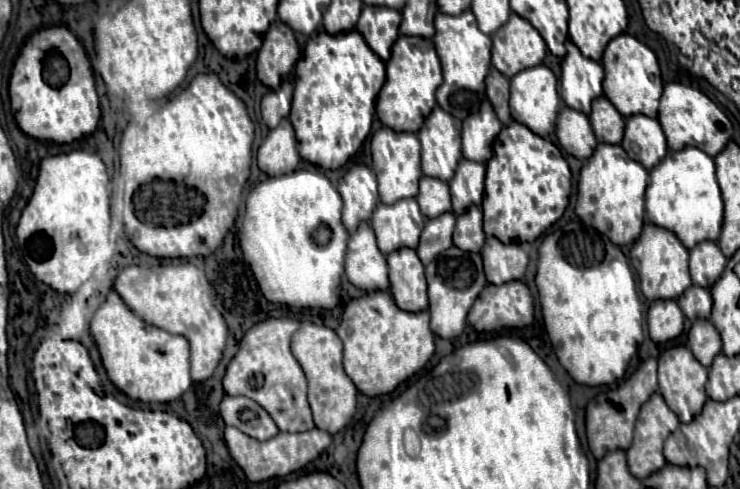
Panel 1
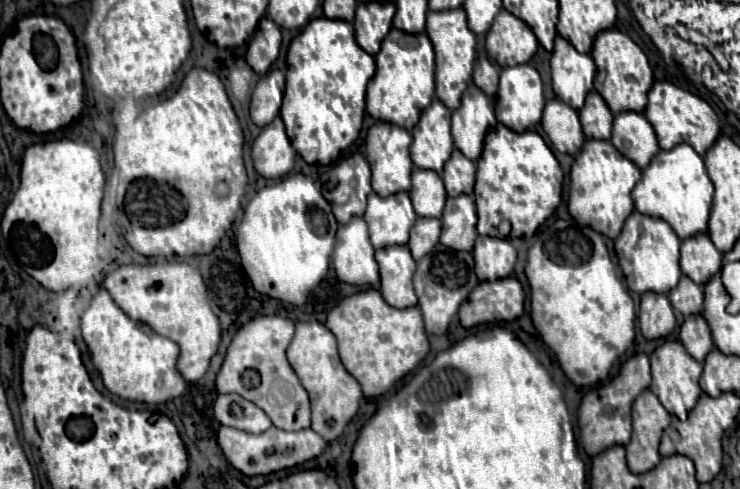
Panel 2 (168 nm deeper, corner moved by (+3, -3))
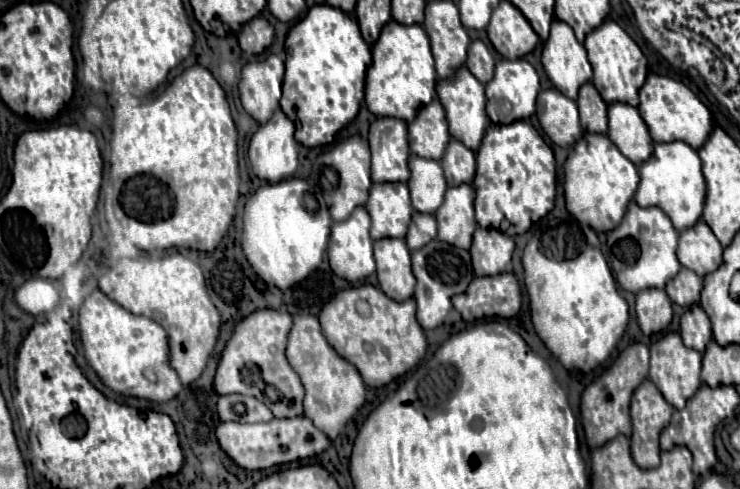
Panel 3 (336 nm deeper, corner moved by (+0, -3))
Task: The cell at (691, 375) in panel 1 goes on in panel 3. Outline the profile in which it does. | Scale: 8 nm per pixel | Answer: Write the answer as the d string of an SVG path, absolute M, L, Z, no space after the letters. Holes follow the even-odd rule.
M667 333L651 345L651 371L649 371L649 377L657 385L657 389L665 397L665 401L669 405L673 405L675 409L683 409L687 399L693 397L695 391L701 387L699 371L701 371L701 353L697 353L695 349L685 347L679 333Z

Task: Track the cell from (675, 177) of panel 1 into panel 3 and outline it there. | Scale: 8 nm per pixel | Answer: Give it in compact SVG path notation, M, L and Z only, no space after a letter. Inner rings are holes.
M671 141L671 143L655 143L653 153L647 161L639 165L641 173L641 185L637 187L635 201L641 207L659 207L663 209L673 225L677 225L677 231L693 227L703 213L705 203L705 177L701 173L701 159L695 149L691 149L683 141Z

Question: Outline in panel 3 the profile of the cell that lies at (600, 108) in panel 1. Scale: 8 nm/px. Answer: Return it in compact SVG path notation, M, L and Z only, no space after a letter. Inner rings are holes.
M585 83L579 89L577 105L581 113L581 127L585 131L607 133L607 103L601 99L591 83Z

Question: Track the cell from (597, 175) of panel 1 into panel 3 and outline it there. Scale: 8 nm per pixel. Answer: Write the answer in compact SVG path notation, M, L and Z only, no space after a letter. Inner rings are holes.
M583 133L577 139L577 145L567 155L563 173L567 211L595 231L611 231L619 225L639 183L637 167L609 141L607 135L601 133Z

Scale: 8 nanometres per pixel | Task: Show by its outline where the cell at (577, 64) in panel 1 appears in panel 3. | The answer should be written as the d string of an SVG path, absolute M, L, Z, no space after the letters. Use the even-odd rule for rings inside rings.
M553 19L549 37L543 41L541 63L543 63L543 69L545 69L547 77L551 79L551 83L553 83L561 93L565 93L569 99L575 99L579 87L581 87L583 83L587 83L587 81L591 79L591 75L593 75L593 73L591 73L589 59L587 59L587 53L585 53L585 47L577 41L573 29L571 29L569 25L565 25L565 21L559 21L559 19Z

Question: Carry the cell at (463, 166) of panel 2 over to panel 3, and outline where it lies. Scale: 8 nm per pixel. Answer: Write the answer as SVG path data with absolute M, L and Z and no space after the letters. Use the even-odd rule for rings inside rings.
M451 139L441 159L441 167L451 187L461 183L471 183L475 177L475 167L477 167L475 153L469 147L461 145L461 141Z

